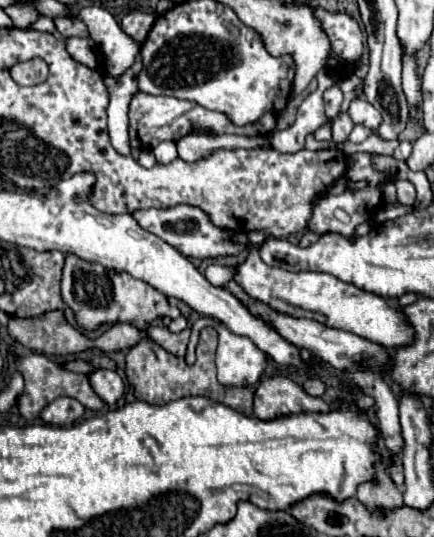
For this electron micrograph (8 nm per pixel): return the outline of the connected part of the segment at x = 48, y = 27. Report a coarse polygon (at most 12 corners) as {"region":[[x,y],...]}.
{"region":[[40,16],[28,28],[38,32],[56,30],[54,20]]}

